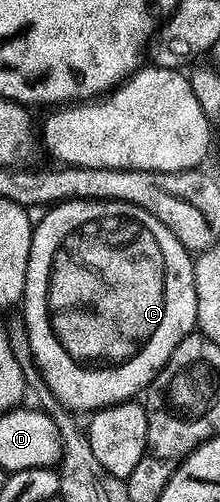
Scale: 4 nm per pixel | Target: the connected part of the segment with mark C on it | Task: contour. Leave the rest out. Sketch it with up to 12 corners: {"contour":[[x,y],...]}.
{"contour":[[141,206],[32,232],[32,358],[72,412],[135,399],[197,329],[193,255]]}

